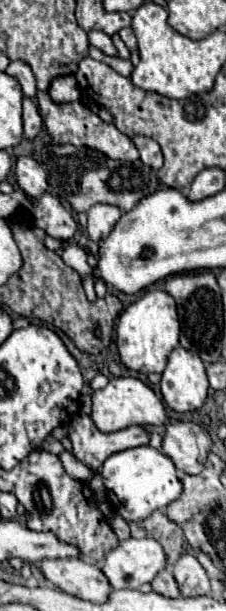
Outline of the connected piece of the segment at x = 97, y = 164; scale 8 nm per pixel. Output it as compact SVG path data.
M45 143L41 151L41 161L43 161L43 167L47 169L49 185L53 193L65 199L77 213L87 211L97 203L115 205L125 213L133 209L135 203L139 203L139 199L159 189L157 173L151 167L143 165L141 161L135 161L135 163L115 161L115 159L109 159L107 155L101 155L101 151L89 149L89 147L73 147L69 143L65 145Z

